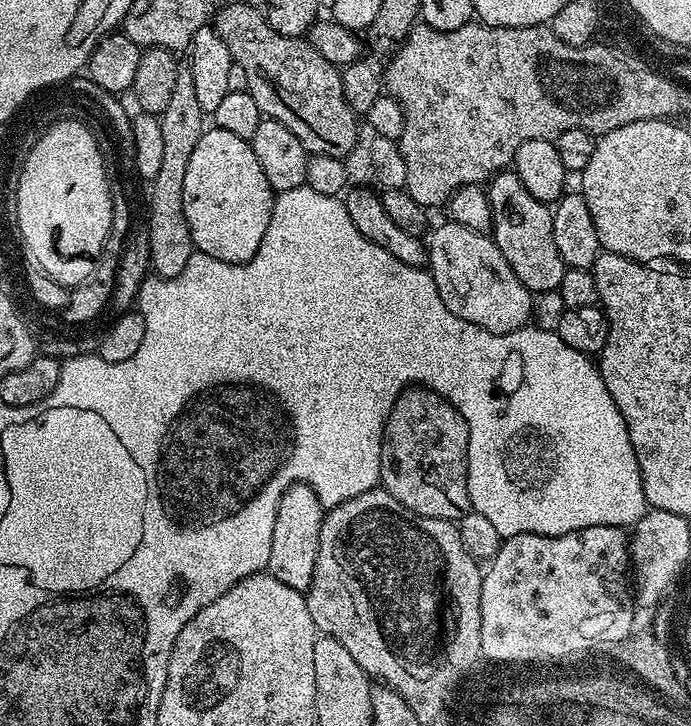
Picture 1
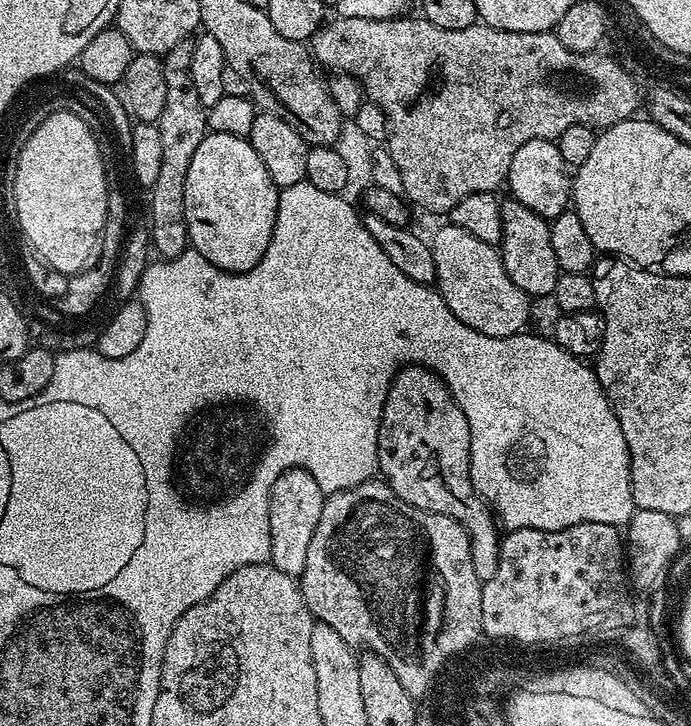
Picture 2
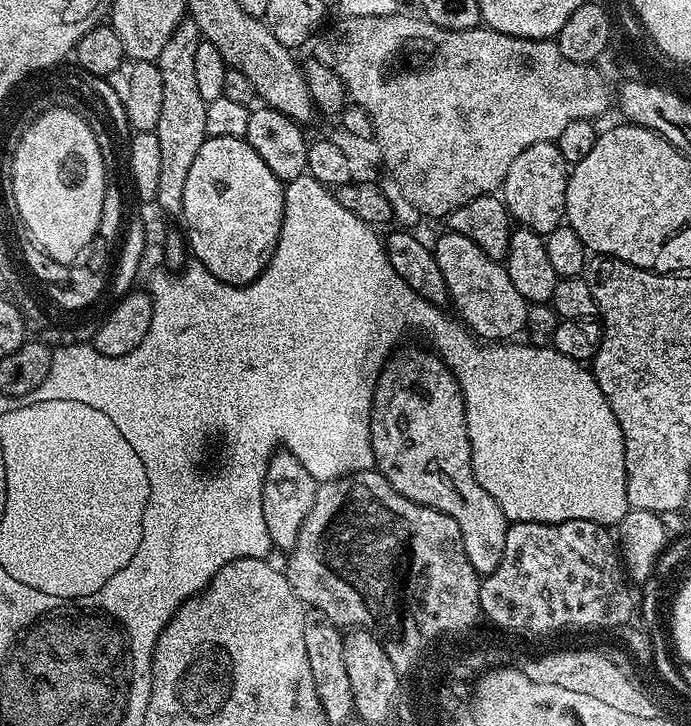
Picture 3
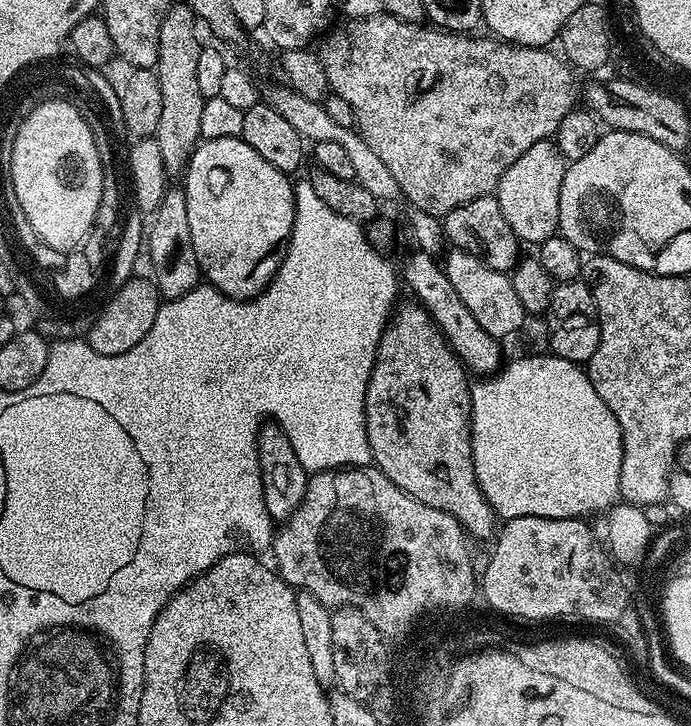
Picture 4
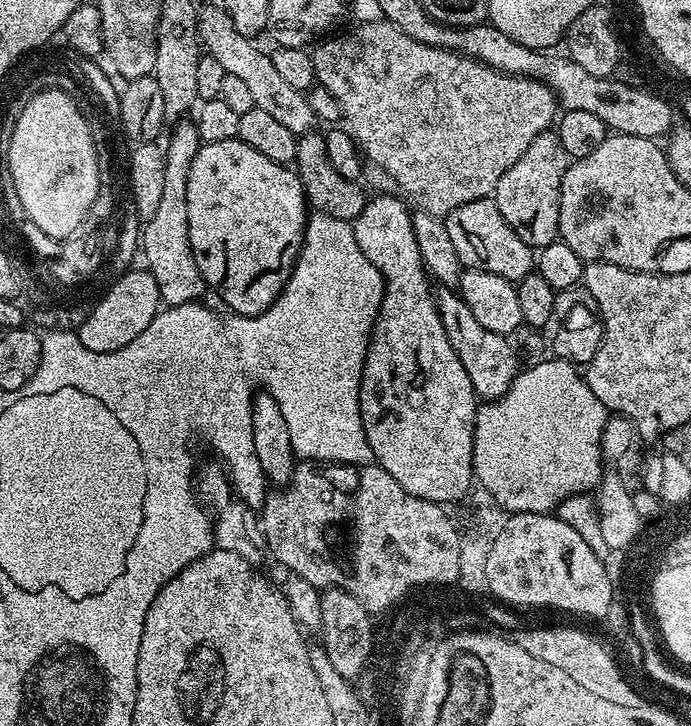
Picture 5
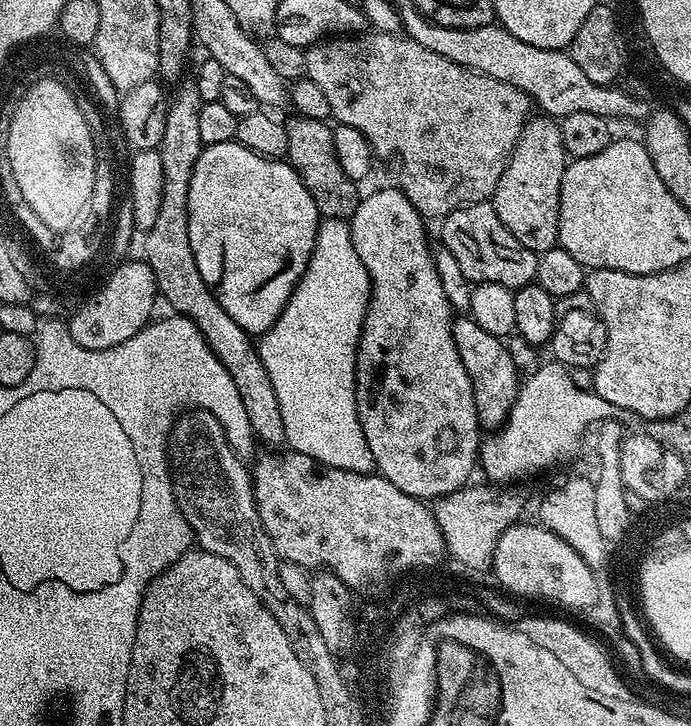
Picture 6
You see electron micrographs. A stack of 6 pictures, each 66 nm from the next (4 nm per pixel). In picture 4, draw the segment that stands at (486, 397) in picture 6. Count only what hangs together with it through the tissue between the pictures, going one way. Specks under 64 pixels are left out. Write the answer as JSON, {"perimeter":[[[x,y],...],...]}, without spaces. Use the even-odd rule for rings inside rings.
{"perimeter":[[[419,250],[412,253],[404,260],[404,272],[402,268],[402,280],[408,283],[408,288],[413,292],[420,307],[425,308],[430,314],[432,321],[440,327],[444,339],[452,348],[452,352],[459,357],[464,366],[475,375],[493,375],[503,365],[501,341],[490,334],[474,319],[474,314],[466,307],[466,302],[454,290],[450,278],[446,278],[444,265],[437,257],[426,254]]]}

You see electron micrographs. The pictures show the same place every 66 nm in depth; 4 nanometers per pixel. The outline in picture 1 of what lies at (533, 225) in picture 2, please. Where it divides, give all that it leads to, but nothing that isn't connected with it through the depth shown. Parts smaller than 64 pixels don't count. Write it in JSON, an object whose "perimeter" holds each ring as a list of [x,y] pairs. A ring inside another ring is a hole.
{"perimeter":[[[512,170],[497,172],[486,191],[492,215],[490,235],[498,250],[502,250],[502,258],[510,262],[510,270],[518,274],[518,282],[533,294],[559,289],[566,266],[558,254],[558,246],[554,246],[552,208],[545,201],[534,198]]]}

